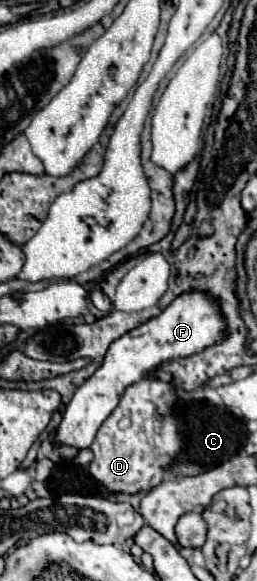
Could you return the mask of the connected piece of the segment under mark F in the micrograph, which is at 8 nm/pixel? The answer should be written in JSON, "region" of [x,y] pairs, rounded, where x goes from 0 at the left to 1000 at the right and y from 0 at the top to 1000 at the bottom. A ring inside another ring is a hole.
{"region":[[[782,503],[689,509],[619,544],[494,571],[424,596],[393,633],[300,668],[284,688],[268,692],[214,744],[206,768],[253,764],[284,771],[346,771],[385,733],[447,706],[494,664],[541,657],[572,640],[603,637],[619,623],[782,606],[790,599],[837,592],[852,578],[868,578],[868,551],[852,551],[852,530],[837,530],[837,523],[805,516],[805,509],[790,509]]]}

